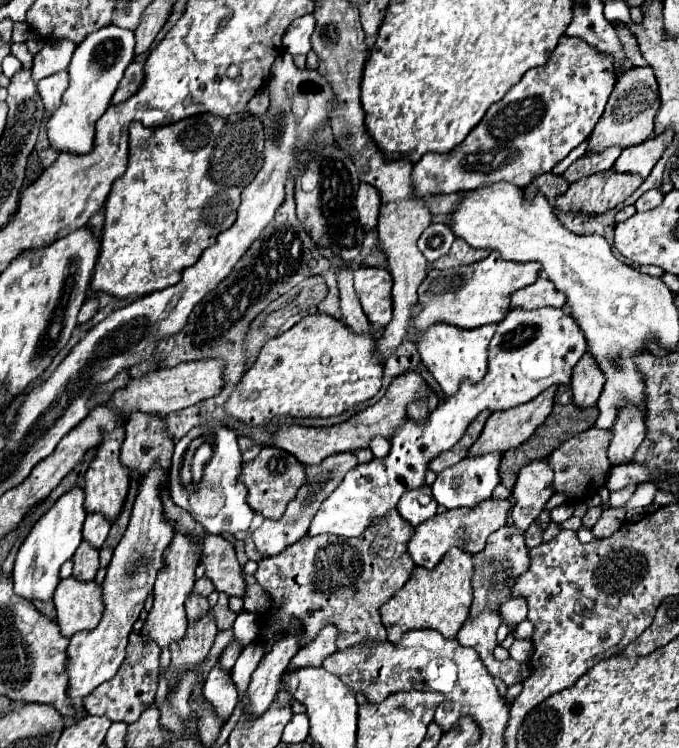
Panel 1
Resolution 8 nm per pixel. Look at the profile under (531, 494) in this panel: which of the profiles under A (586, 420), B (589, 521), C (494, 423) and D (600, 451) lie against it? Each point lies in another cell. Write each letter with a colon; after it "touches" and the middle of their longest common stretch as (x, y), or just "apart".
A: touches (522, 467)
B: apart
C: apart
D: touches (553, 475)

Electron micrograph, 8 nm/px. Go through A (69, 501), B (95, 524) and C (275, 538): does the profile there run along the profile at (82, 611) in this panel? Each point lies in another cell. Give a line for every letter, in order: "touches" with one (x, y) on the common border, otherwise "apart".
A: touches (55, 588)
B: apart
C: apart

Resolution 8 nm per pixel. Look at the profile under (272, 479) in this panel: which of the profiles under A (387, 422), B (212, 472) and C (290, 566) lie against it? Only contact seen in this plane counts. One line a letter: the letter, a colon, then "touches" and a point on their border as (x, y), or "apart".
A: touches (289, 453)
B: touches (247, 489)
C: apart

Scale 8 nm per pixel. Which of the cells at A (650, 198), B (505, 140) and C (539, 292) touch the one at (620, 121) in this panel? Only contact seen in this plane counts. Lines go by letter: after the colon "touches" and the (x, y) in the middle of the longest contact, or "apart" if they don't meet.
A: apart
B: touches (605, 106)
C: apart

